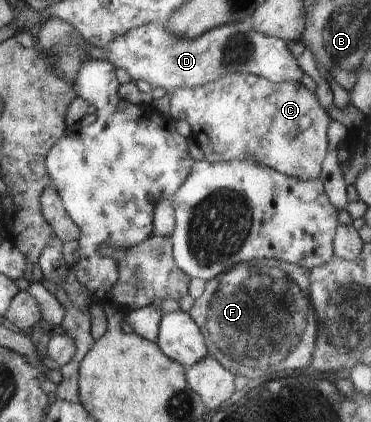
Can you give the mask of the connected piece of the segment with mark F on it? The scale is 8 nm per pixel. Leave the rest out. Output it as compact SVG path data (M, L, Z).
M265 258L239 264L206 281L203 294L194 300L189 314L205 339L207 354L233 376L245 376L249 380L263 374L309 367L317 336L317 316L309 292L309 271L299 265Z

